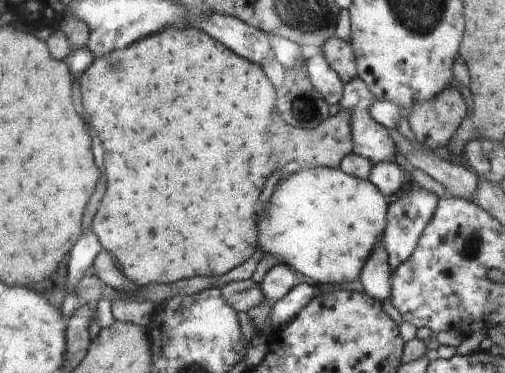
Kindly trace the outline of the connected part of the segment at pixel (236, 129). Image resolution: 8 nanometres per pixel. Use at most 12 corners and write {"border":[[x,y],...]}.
{"border":[[168,25],[80,77],[107,150],[91,231],[137,286],[255,254],[288,126],[256,63]]}

